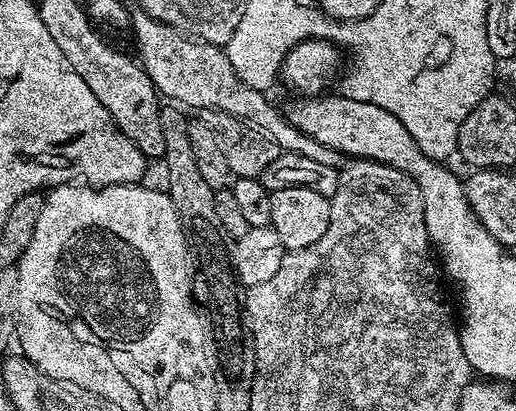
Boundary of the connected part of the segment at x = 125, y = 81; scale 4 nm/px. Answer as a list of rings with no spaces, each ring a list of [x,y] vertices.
[[[85,17],[83,46],[81,46],[83,50],[81,54],[69,58],[69,66],[73,66],[77,74],[81,74],[85,86],[93,90],[93,98],[101,102],[101,106],[111,115],[111,119],[123,131],[125,138],[129,138],[138,148],[142,148],[148,158],[162,157],[165,141],[159,121],[161,96],[157,91],[156,81],[151,80],[149,74],[144,72],[132,57],[131,61],[125,53],[114,52],[95,31],[97,31],[96,25],[89,17]]]

